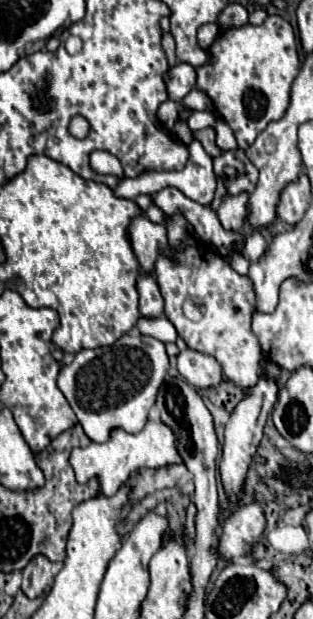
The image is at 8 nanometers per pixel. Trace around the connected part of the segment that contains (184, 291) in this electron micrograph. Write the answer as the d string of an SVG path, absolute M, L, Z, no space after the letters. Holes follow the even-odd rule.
M195 244L171 252L171 258L159 256L155 262L155 276L165 298L165 316L177 328L187 346L215 356L227 380L233 380L243 388L253 386L257 382L259 362L263 360L259 340L251 330L255 300L253 280L235 272L213 246L209 246L209 260L201 258L199 246ZM187 300L193 300L191 316L185 314Z

